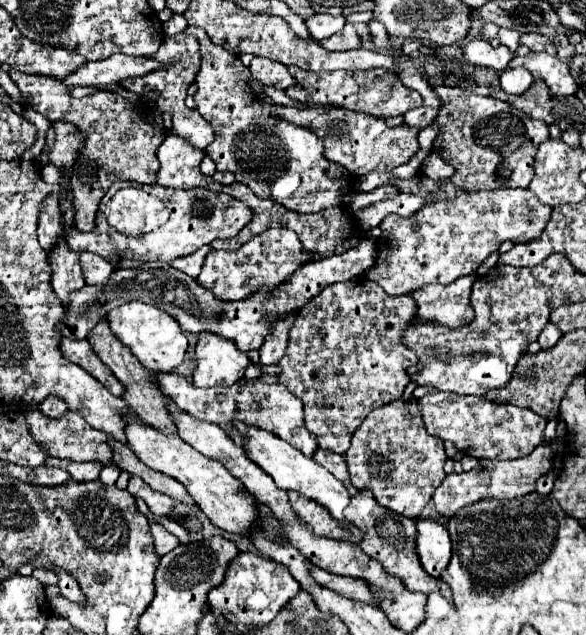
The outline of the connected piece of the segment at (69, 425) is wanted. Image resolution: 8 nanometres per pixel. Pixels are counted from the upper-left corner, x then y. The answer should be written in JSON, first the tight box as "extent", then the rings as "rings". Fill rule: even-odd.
{"extent":[24,408,116,466],"rings":[[[28,408],[28,412],[24,412],[28,426],[32,428],[32,436],[38,444],[44,444],[44,448],[48,448],[48,454],[54,458],[62,458],[62,460],[74,460],[74,462],[100,462],[104,466],[116,466],[112,462],[112,448],[108,444],[110,436],[90,428],[90,424],[76,412],[66,412],[60,420],[48,420],[44,414],[40,414],[38,408]]]}

